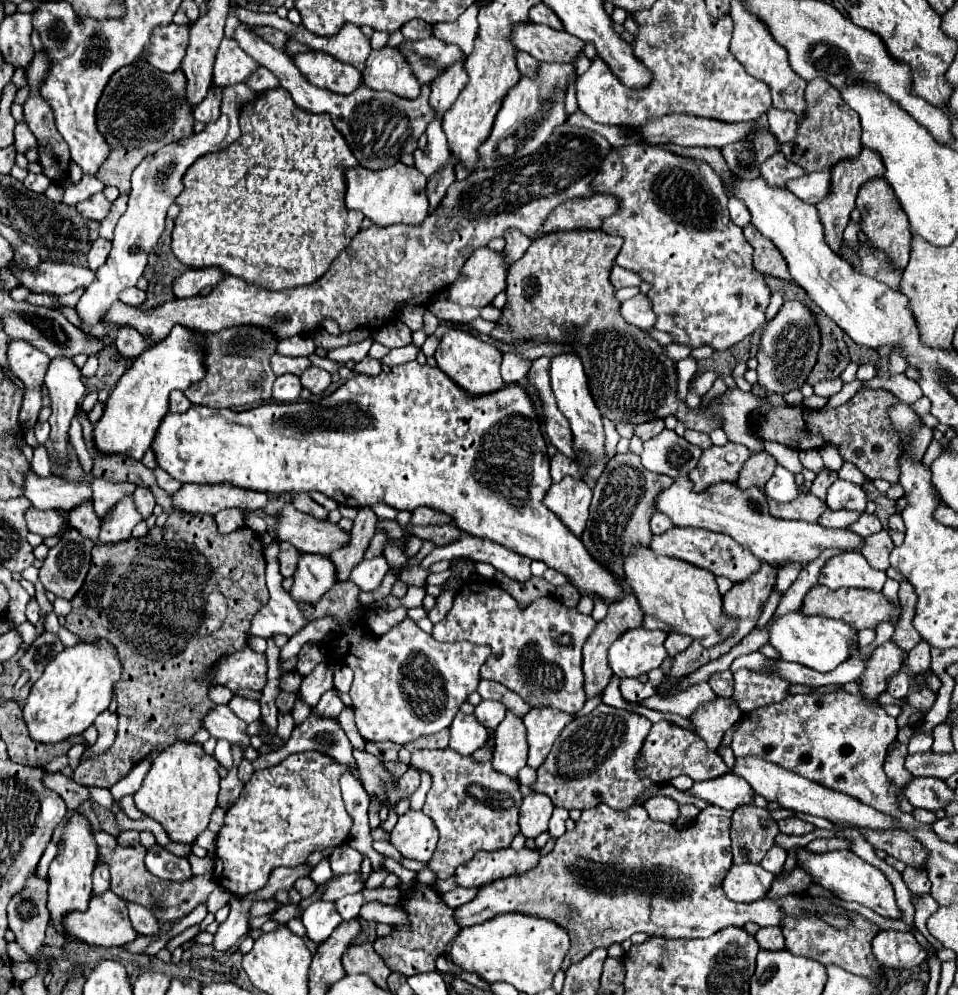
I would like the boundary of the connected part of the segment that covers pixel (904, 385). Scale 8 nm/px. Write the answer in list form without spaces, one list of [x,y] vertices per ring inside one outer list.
[[[896,374],[890,380],[876,376],[874,380],[866,382],[864,388],[886,388],[888,392],[892,392],[896,398],[900,398],[906,404],[914,404],[918,398],[922,398],[920,386],[914,380],[908,380],[904,374]]]

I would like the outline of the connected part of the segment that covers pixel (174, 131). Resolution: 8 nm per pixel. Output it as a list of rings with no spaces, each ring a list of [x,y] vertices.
[[[134,62],[114,72],[110,78],[100,102],[98,102],[98,130],[110,144],[112,152],[98,170],[96,178],[106,186],[116,186],[120,194],[130,192],[130,176],[134,168],[150,154],[168,146],[170,142],[178,142],[182,138],[192,136],[192,110],[184,100],[186,78],[182,70],[174,74],[164,74],[154,70],[146,62]]]

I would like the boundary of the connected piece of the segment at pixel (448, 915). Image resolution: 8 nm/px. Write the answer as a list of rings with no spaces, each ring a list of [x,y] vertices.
[[[420,886],[414,894],[402,900],[410,918],[410,926],[396,926],[388,938],[378,938],[374,942],[374,950],[386,962],[390,972],[398,972],[406,978],[420,974],[420,972],[434,972],[436,958],[446,952],[448,942],[460,932],[454,920],[454,908],[446,906],[436,890],[430,886]]]

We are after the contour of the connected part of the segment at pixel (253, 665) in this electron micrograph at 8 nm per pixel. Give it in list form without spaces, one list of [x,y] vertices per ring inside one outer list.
[[[244,646],[242,650],[218,660],[218,666],[210,668],[204,678],[208,684],[226,686],[232,692],[240,688],[262,692],[266,686],[266,672],[266,654],[258,654],[250,646]]]

